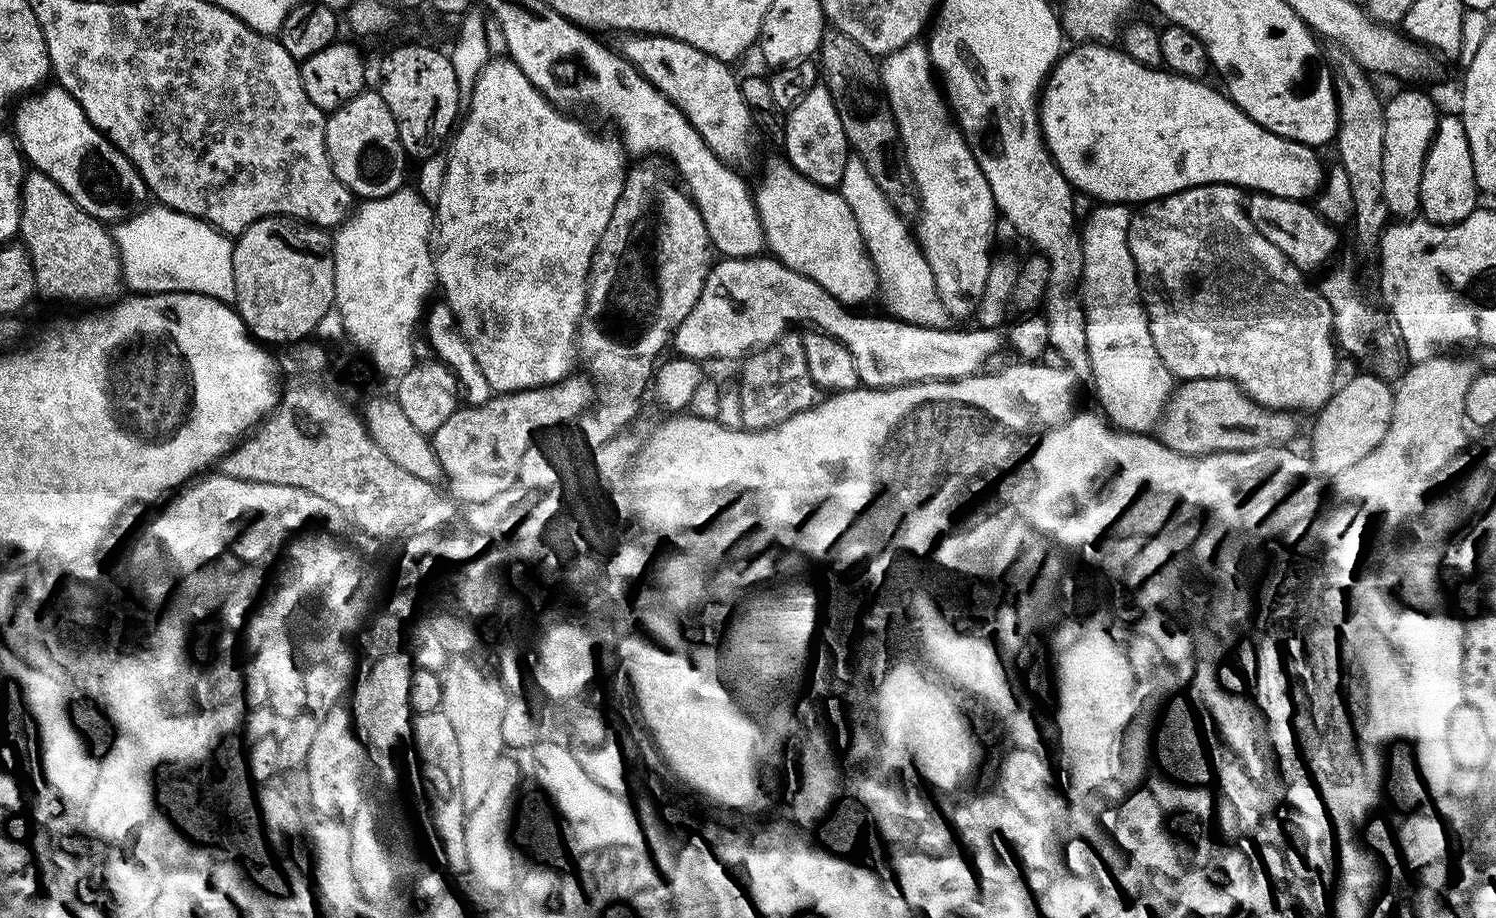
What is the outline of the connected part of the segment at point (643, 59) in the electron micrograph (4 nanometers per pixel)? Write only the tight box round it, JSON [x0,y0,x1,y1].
[619,34,754,162]

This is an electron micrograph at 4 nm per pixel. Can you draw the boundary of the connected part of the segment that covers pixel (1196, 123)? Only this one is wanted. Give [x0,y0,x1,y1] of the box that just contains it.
[1038,42,1322,206]

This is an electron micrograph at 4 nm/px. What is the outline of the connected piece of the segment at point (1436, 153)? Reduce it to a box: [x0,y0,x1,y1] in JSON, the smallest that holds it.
[1420,115,1478,226]

